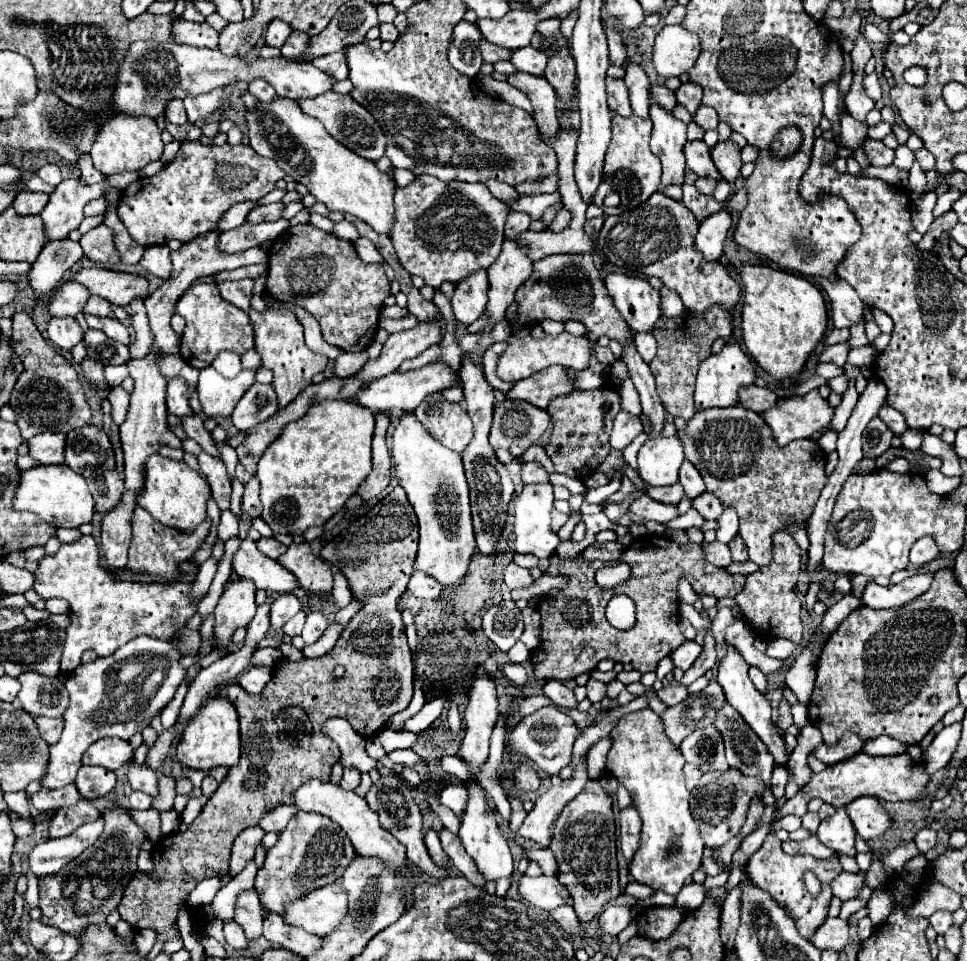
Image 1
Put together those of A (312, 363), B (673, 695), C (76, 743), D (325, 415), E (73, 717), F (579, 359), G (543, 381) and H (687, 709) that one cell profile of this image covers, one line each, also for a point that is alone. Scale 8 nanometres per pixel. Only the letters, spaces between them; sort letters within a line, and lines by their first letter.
A
B
C E
D
F
G
H

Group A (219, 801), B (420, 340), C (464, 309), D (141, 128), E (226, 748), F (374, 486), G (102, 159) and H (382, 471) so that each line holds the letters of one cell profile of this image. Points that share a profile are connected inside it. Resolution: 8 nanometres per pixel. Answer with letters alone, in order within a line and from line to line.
A
B
C
D G
E
F H

